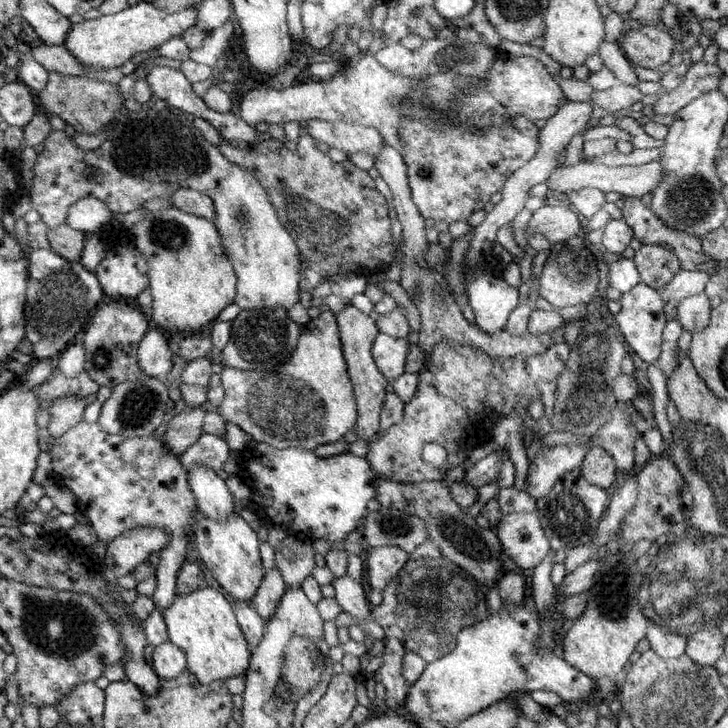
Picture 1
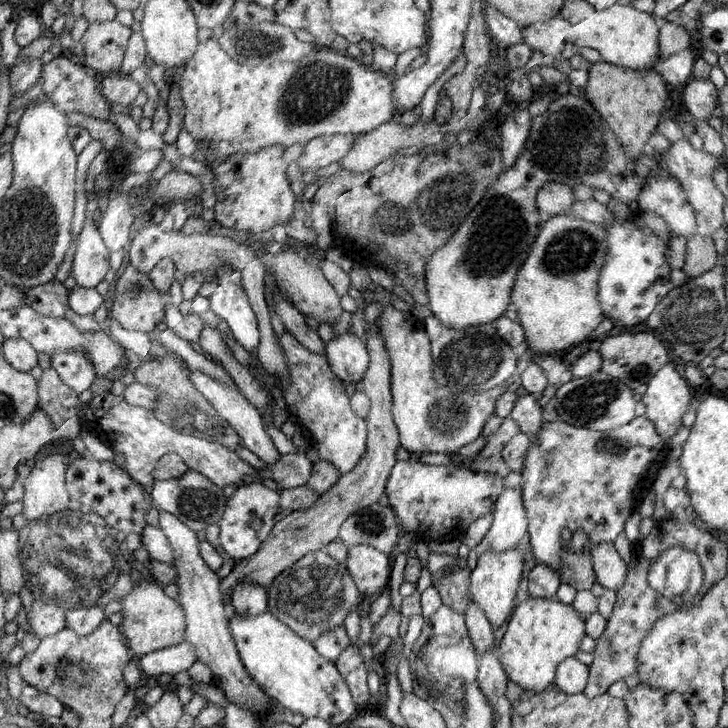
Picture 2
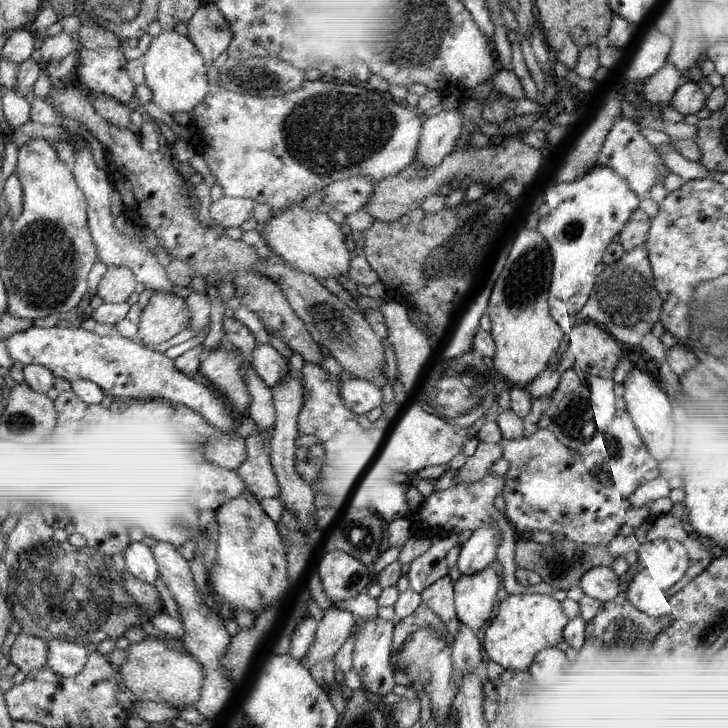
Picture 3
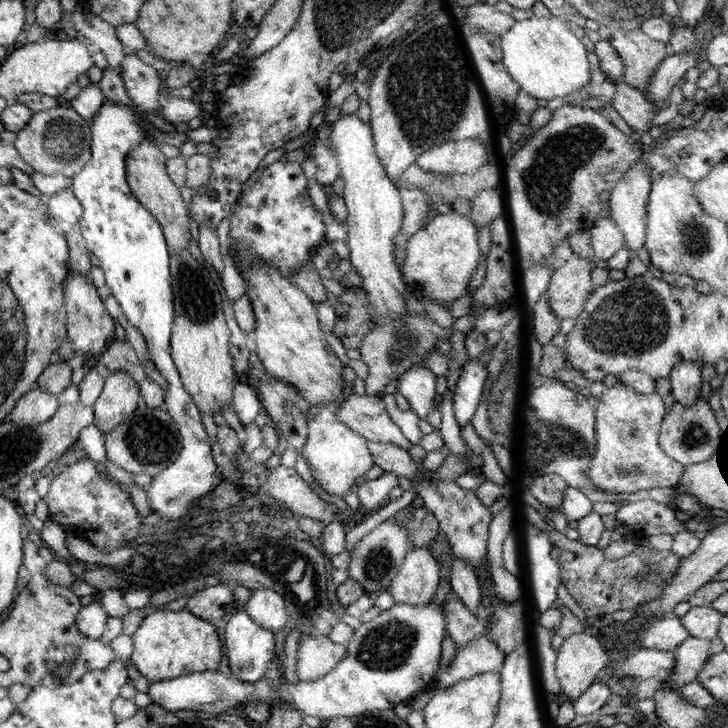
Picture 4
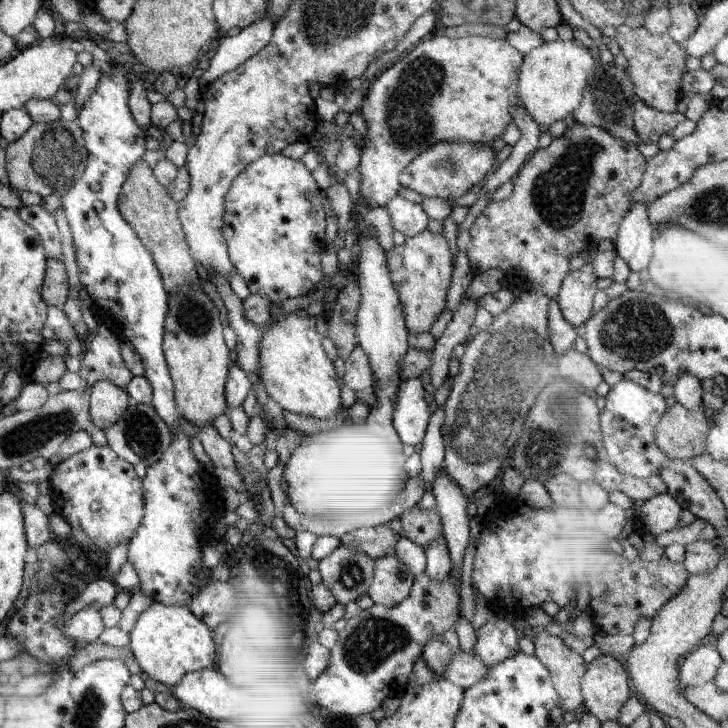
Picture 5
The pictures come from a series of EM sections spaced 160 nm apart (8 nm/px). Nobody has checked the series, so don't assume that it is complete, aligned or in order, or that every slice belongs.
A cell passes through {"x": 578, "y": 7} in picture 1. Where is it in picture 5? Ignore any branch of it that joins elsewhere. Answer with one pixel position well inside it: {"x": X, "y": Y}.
{"x": 551, "y": 77}

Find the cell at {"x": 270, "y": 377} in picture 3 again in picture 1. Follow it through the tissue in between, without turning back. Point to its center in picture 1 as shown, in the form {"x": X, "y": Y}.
{"x": 490, "y": 299}

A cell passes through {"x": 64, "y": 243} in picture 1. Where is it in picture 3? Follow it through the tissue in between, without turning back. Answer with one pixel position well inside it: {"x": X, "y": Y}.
{"x": 634, "y": 235}

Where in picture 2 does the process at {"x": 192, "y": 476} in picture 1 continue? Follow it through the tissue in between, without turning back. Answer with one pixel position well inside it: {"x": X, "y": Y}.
{"x": 510, "y": 523}

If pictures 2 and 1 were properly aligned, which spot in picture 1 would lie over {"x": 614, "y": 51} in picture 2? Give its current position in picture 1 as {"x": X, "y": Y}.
{"x": 98, "y": 67}

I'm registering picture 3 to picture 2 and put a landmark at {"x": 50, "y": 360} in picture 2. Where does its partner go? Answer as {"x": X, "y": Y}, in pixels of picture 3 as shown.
{"x": 68, "y": 373}

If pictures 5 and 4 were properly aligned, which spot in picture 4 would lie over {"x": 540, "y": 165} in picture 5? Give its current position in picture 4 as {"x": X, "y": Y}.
{"x": 524, "y": 155}

